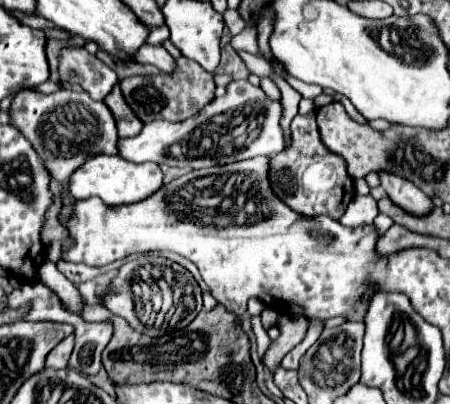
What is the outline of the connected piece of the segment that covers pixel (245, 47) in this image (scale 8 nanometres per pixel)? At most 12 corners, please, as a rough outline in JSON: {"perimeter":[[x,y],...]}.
{"perimeter":[[245,27],[231,39],[235,51],[257,51],[257,31]]}

